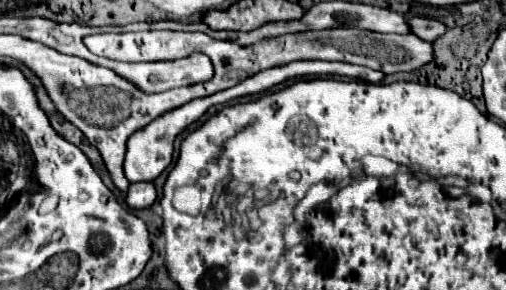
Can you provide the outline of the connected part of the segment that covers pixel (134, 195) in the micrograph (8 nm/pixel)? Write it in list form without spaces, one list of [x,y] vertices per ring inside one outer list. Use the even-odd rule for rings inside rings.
[[[151,181],[145,183],[131,183],[131,189],[127,191],[127,205],[133,209],[147,209],[155,203],[157,189]]]

